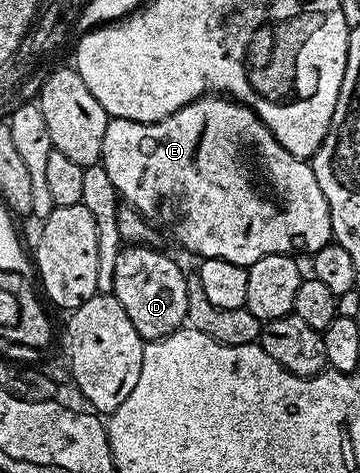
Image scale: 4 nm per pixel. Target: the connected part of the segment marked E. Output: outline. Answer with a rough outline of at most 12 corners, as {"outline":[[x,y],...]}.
{"outline":[[205,95],[114,117],[99,164],[197,258],[333,240],[307,160]]}

